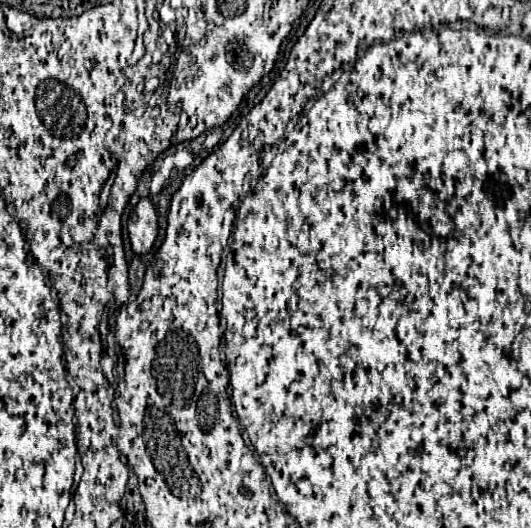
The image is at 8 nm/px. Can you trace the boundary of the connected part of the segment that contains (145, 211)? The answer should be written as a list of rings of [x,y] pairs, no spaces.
[[[141,198],[129,218],[129,238],[135,254],[147,254],[157,240],[157,216],[149,198]]]

